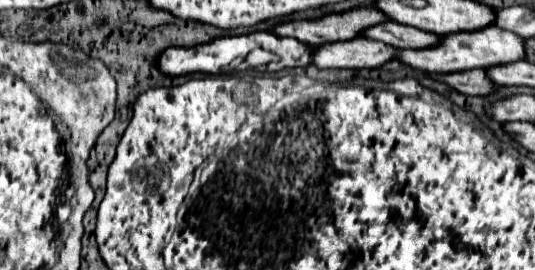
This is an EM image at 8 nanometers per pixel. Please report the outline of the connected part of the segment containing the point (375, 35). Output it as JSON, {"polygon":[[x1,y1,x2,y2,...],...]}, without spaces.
{"polygon":[[380,23,380,27,368,27,368,31,364,31,366,39,378,39,382,43,388,43,392,47,408,47,408,49,424,49,424,47,432,47,438,43,438,35,432,35,428,31,420,31,416,27,406,27,400,23]]}

